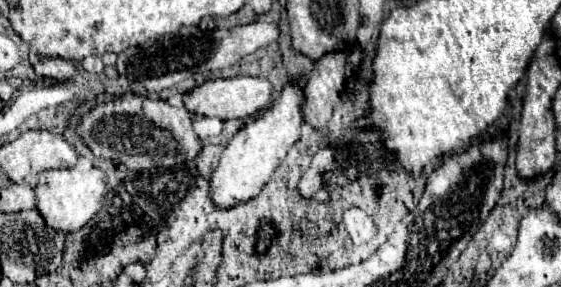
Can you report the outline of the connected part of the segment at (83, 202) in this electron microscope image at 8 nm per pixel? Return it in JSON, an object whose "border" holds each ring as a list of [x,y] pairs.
{"border":[[[91,166],[91,168],[65,168],[65,170],[45,170],[39,174],[37,182],[37,210],[45,218],[45,222],[59,230],[59,232],[77,232],[83,228],[99,210],[101,200],[107,192],[105,172]]]}

